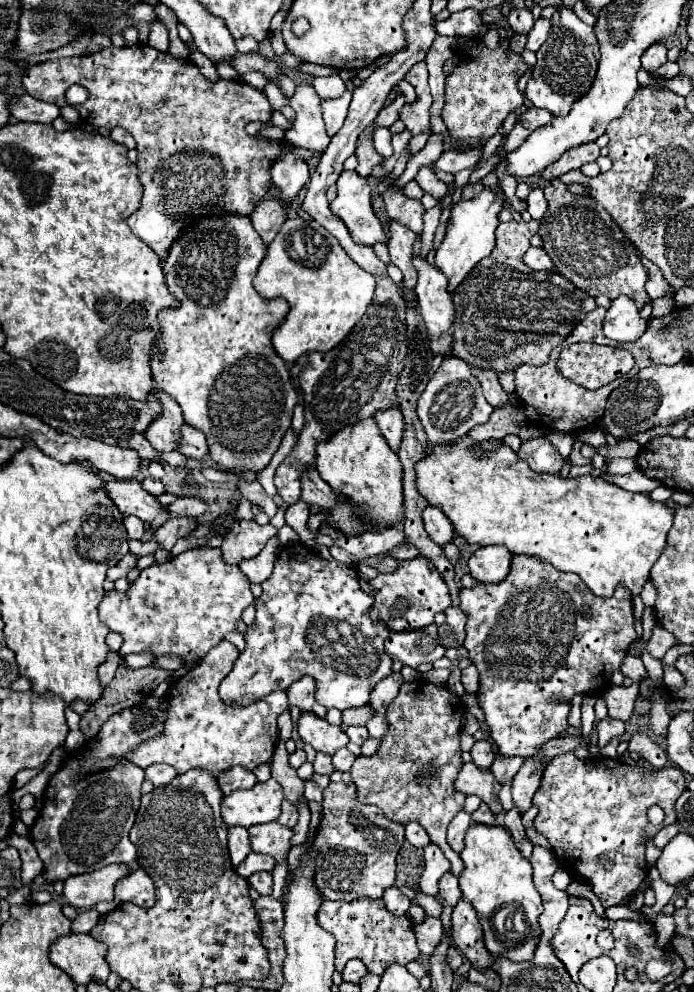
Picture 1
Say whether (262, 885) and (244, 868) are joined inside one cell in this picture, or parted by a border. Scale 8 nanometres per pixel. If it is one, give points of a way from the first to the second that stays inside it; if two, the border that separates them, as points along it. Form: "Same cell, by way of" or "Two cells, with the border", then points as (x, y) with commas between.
Two cells, with the border (248, 879), (257, 872), (272, 872)

